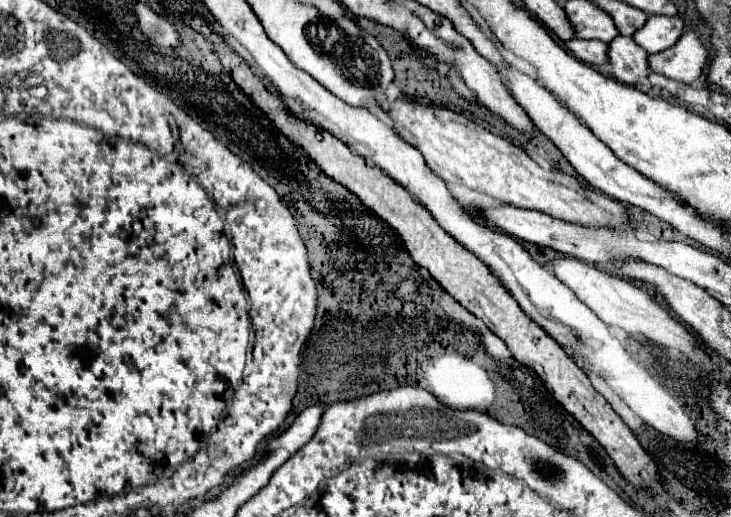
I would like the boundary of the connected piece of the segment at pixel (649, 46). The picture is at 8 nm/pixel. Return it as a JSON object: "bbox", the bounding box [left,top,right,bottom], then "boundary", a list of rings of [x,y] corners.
{"bbox":[633,15,683,55],"boundary":[[[651,15],[647,23],[633,35],[635,43],[641,45],[647,53],[655,55],[663,49],[673,47],[683,33],[683,21],[679,17],[659,17]]]}

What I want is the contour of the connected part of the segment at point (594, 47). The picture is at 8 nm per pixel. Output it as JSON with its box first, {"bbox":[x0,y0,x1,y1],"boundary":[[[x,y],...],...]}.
{"bbox":[565,37,609,65],"boundary":[[[575,37],[565,45],[583,63],[589,63],[589,65],[605,65],[607,63],[609,45],[603,41],[585,41],[585,39]]]}

